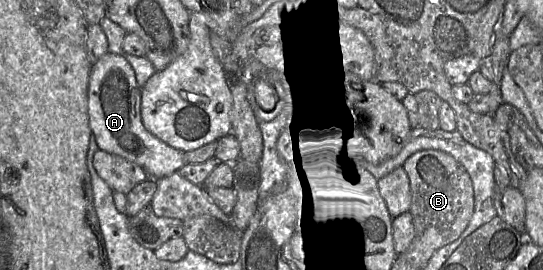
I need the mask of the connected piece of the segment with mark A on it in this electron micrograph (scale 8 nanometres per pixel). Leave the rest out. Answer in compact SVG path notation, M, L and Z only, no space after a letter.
M109 51L92 64L88 83L88 116L99 149L141 166L148 179L162 179L178 172L185 164L192 164L185 161L184 152L169 146L144 127L141 87L132 65L123 55Z

